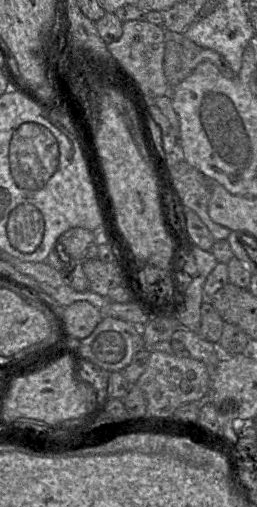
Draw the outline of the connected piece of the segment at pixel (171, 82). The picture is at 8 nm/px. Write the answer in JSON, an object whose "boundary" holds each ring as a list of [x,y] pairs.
{"boundary":[[[166,30],[164,42],[163,71],[170,90],[187,78],[203,61],[212,62],[225,78],[232,79],[236,75],[220,54],[196,45],[182,33]]]}

